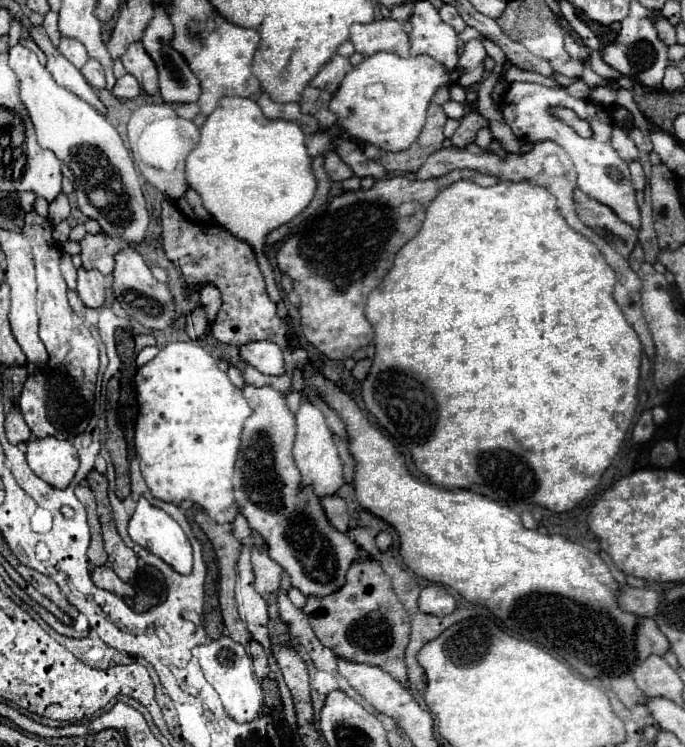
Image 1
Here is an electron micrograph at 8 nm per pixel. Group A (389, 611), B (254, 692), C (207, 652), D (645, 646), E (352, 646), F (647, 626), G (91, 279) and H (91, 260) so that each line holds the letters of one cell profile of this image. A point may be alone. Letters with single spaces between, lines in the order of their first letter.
A E
B C
D F
G
H

